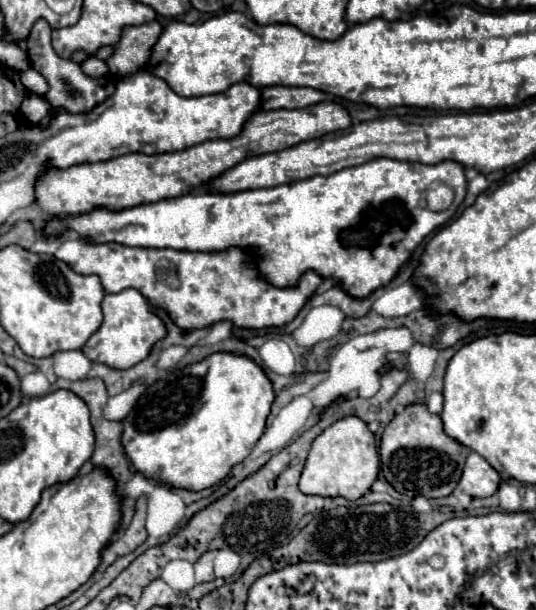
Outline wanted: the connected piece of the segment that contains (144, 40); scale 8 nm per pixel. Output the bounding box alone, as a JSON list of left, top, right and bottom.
[106,19,164,75]

